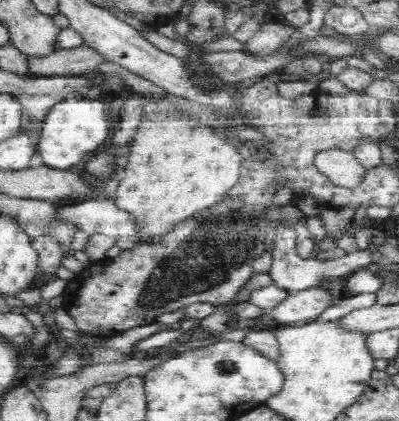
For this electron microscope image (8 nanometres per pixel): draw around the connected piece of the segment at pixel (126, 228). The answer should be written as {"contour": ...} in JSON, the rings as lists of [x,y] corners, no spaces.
{"contour":[[[86,199],[71,206],[59,205],[56,206],[56,216],[89,236],[99,233],[113,238],[126,236],[129,240],[141,241],[134,218],[126,210],[116,208],[113,200]]]}

